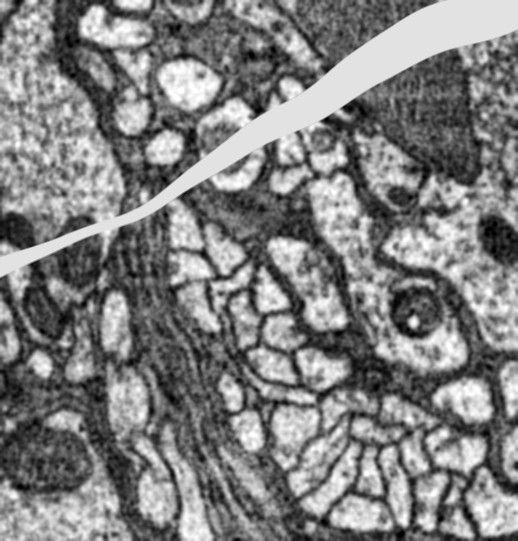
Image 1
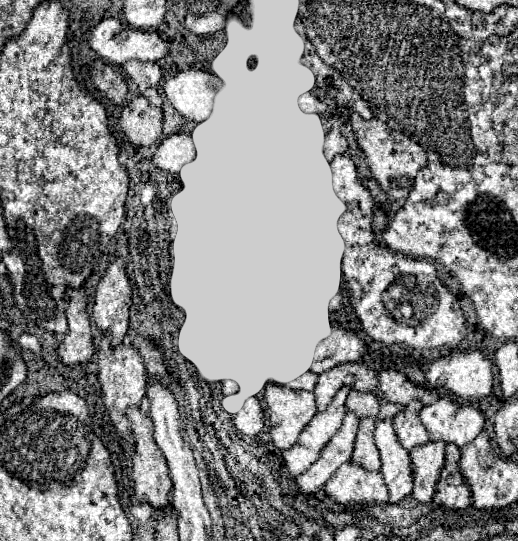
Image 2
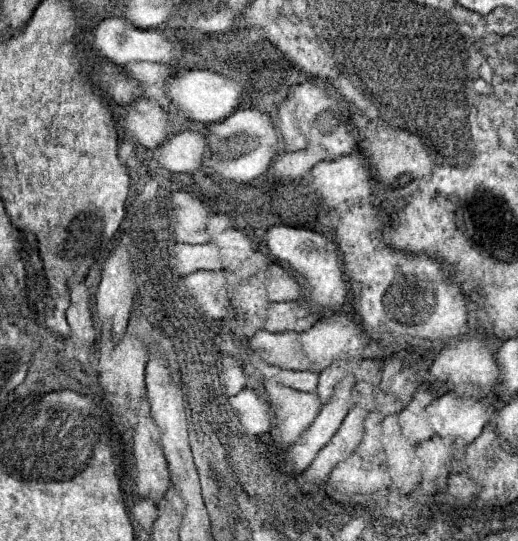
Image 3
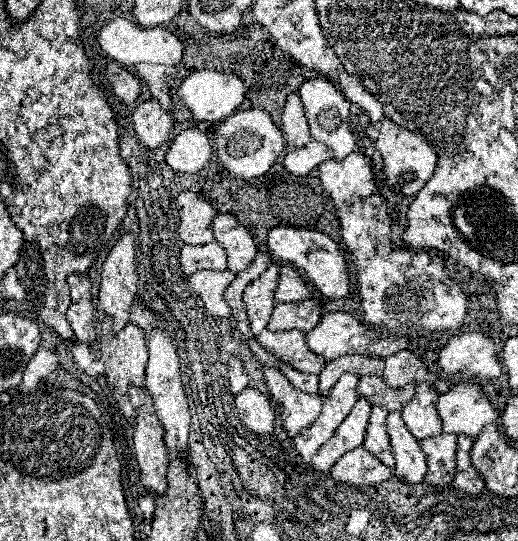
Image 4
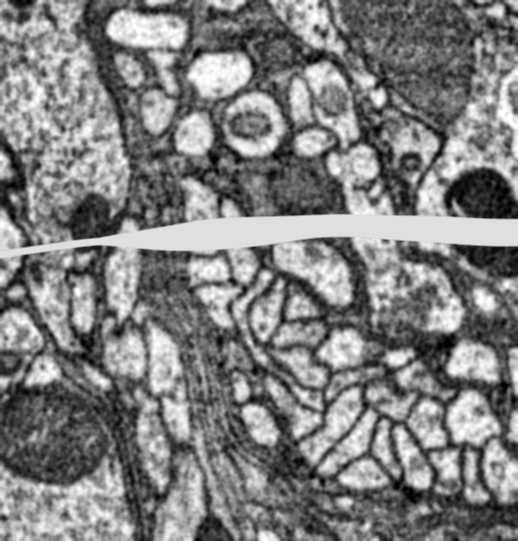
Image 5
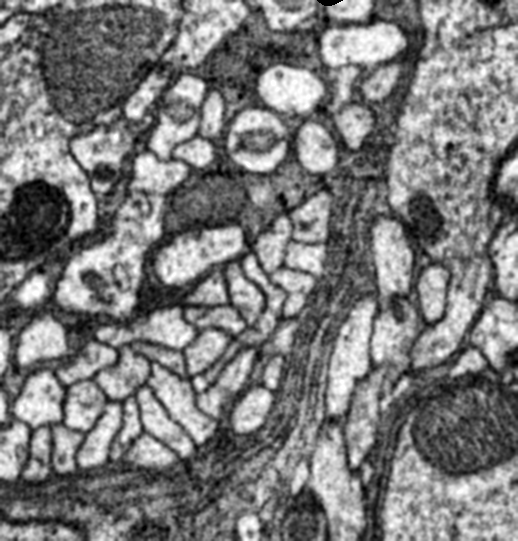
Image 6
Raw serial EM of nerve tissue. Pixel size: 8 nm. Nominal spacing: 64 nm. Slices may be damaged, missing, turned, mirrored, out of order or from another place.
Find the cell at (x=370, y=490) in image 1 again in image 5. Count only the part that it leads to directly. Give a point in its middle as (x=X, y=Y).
(x=383, y=450)

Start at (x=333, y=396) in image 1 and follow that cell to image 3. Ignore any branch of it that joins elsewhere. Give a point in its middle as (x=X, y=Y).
(x=363, y=371)

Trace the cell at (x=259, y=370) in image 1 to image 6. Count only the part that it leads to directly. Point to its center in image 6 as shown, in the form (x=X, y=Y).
(x=202, y=354)

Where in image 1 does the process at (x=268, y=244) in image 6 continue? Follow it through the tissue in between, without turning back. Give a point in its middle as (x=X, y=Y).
(x=226, y=254)

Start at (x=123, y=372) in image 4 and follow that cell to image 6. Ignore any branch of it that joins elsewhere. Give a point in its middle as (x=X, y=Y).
(x=391, y=339)

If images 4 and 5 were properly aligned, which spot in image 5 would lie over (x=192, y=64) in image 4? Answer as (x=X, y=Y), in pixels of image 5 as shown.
(x=191, y=47)

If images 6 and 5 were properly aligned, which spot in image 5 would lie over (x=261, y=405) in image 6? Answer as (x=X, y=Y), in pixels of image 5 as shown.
(x=256, y=418)

